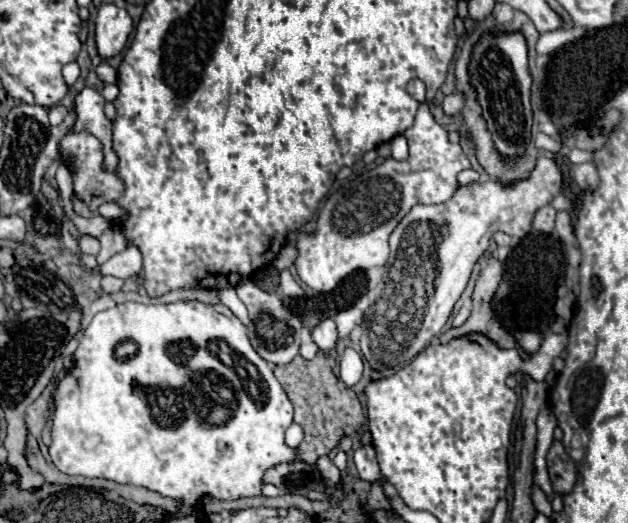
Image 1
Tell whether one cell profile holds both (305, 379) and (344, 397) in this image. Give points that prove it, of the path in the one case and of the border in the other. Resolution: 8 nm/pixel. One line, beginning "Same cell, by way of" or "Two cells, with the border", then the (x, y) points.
Same cell, by way of (335, 394)

